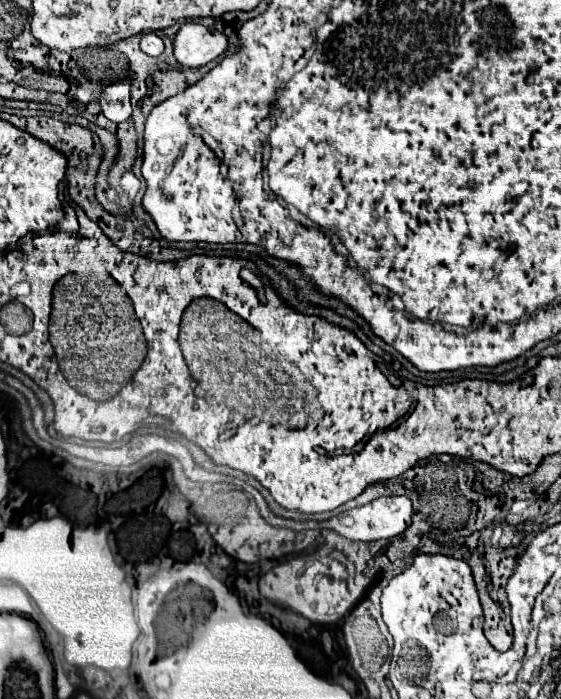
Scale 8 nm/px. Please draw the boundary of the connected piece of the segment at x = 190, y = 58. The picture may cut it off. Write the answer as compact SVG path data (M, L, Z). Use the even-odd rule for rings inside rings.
M186 22L174 38L174 56L182 66L198 68L214 58L220 58L228 50L228 36L222 36L216 28Z

